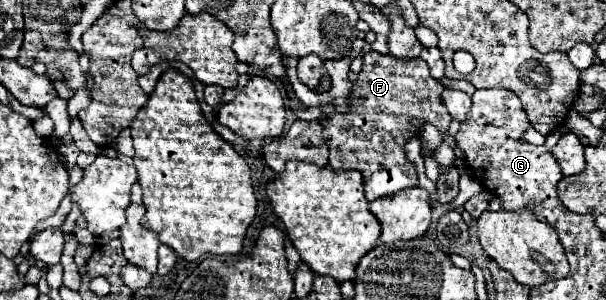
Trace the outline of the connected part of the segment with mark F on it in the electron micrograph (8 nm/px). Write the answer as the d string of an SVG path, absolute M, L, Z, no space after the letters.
M369 51L357 81L351 85L349 111L339 113L333 103L321 105L327 113L319 123L323 125L323 137L329 147L329 167L359 169L369 201L417 187L417 169L407 159L405 143L417 137L419 127L425 123L435 125L441 135L449 131L451 115L447 115L447 107L439 99L443 87L439 79L429 75L429 65L423 59L395 59L393 55Z

